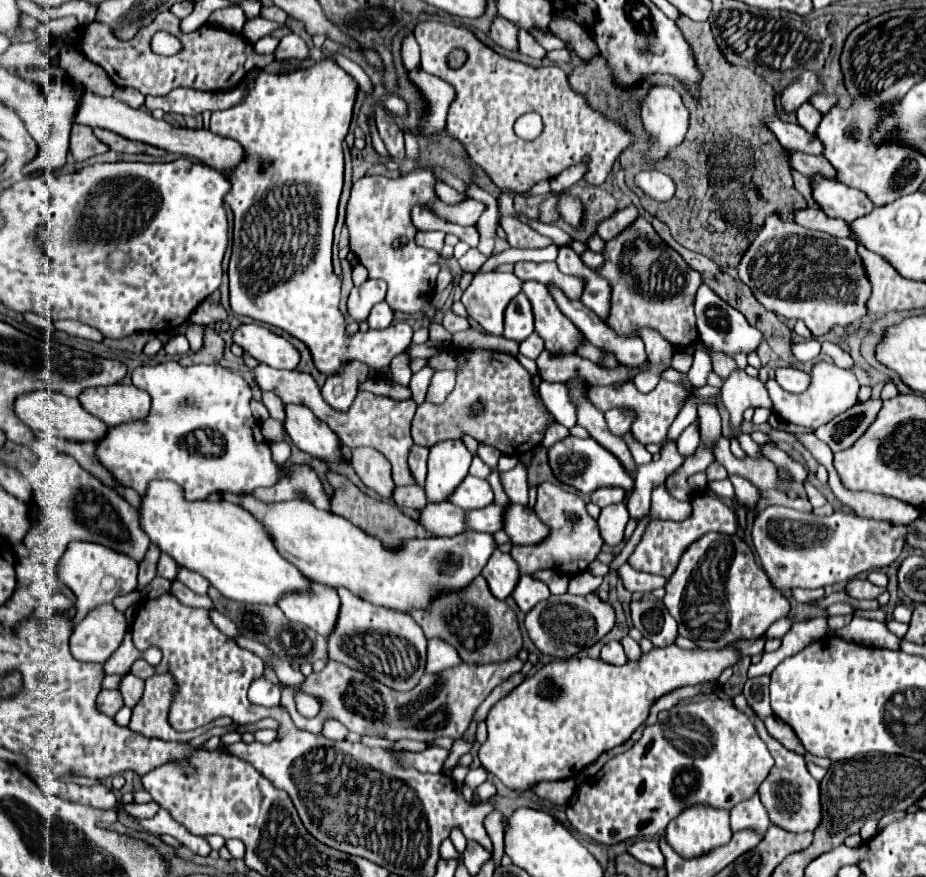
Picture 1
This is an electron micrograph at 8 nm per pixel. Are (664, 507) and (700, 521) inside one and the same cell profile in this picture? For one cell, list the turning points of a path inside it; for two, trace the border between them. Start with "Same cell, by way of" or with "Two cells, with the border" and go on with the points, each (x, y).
Two cells, with the border (648, 527), (650, 521), (653, 520), (672, 520), (680, 522), (689, 519), (692, 516), (693, 511), (691, 502)

